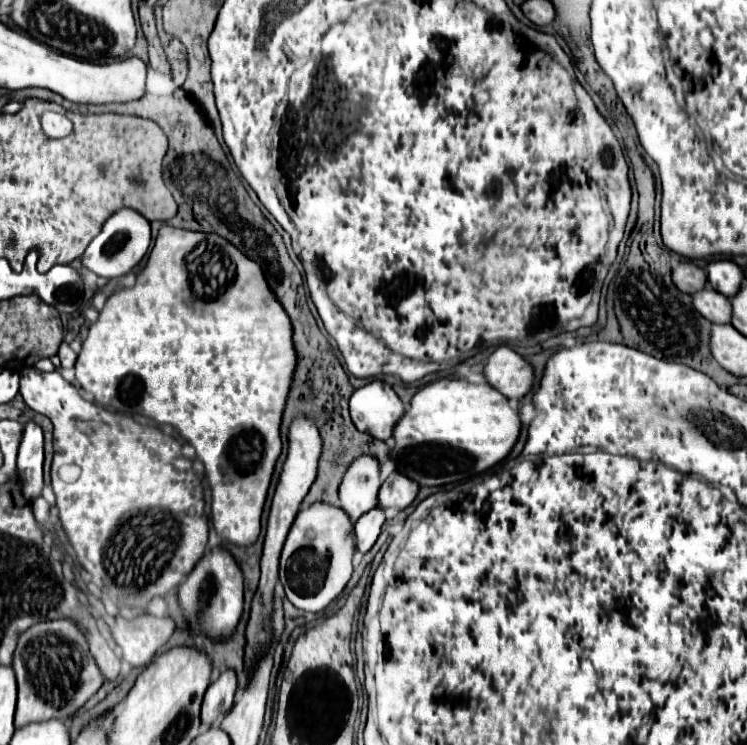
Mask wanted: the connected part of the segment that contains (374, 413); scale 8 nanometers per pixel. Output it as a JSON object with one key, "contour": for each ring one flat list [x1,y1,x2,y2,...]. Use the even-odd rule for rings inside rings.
{"contour":[[381,380,357,388,349,398,351,420,359,432,377,440,391,438,393,426,403,414,403,404,395,390]]}

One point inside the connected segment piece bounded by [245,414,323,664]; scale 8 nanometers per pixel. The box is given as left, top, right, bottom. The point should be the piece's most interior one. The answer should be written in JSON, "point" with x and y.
{"point":[299,470]}

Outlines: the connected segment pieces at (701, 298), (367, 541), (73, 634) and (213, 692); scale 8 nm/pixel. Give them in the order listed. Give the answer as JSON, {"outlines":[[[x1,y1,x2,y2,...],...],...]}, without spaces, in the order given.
{"outlines":[[[711,286,703,288,703,290,695,292,695,294,691,294,691,304,709,322,725,324,731,318,729,298,723,296,723,294,719,294,719,292,715,292]],[[373,508,373,510,369,510,365,516,361,516,357,520,357,524,355,524,355,546,357,546,357,552,367,554,373,548,379,532,381,532,383,522,385,522,385,514,383,514,381,508]],[[69,620,39,622,19,636,13,656,13,670,17,676,17,710,15,726,45,722,51,718,65,720,77,712,105,682,83,634]],[[225,670,205,692,203,704,201,704,201,724,213,726,217,718,225,716,231,706,237,692,237,678,233,670]]]}

